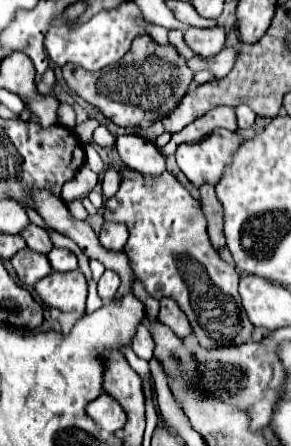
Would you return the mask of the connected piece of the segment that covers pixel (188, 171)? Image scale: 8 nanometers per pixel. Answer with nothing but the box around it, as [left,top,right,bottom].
[176,131,244,187]

